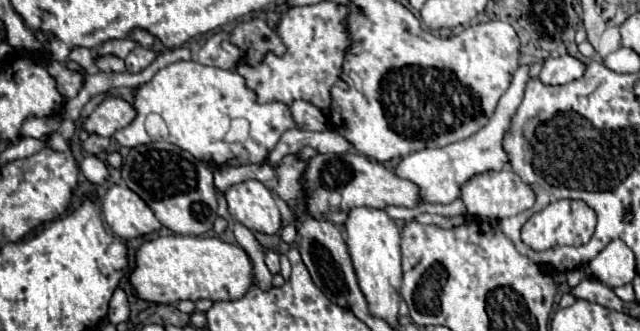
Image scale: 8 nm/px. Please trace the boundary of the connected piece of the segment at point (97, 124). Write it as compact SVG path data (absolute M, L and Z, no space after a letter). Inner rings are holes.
M109 97L103 103L99 103L87 119L83 119L81 129L91 135L111 137L115 131L123 129L133 119L135 119L135 109L127 101Z

